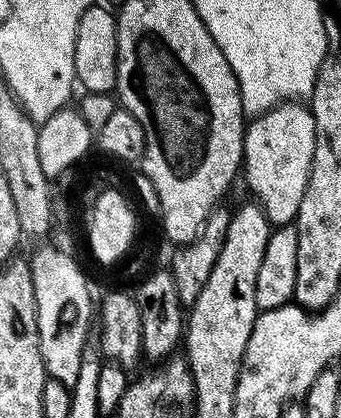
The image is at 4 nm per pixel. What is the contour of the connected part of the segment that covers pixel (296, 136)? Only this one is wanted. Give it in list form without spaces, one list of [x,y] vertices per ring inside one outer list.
[[[285,103],[275,105],[265,113],[253,116],[247,122],[244,131],[244,159],[242,162],[242,181],[248,184],[253,193],[255,204],[267,215],[273,226],[293,224],[302,207],[302,195],[306,195],[306,183],[310,179],[312,160],[314,159],[314,143],[316,128],[311,108],[304,103]]]

